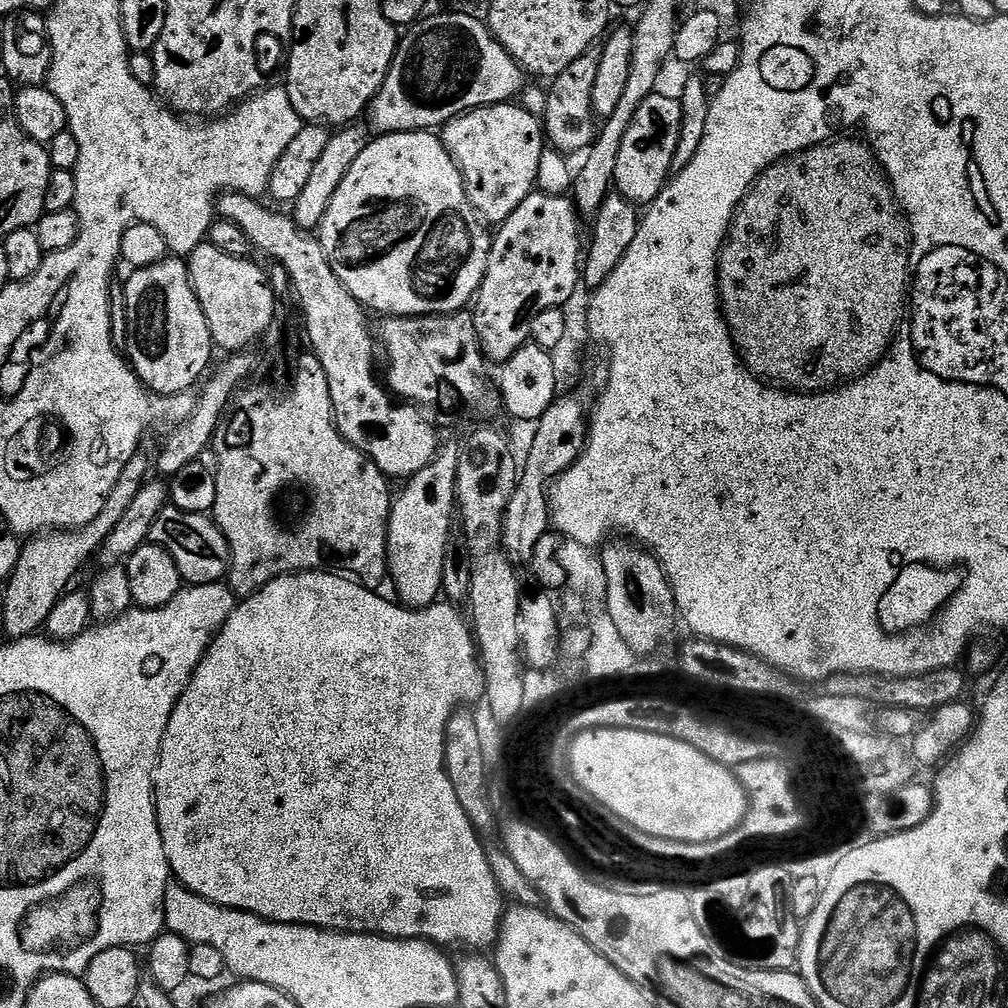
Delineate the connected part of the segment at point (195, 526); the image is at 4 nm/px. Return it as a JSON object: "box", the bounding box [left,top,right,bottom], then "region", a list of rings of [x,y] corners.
{"box":[150,506,232,585],"region":[[[169,506],[158,514],[150,540],[151,543],[168,549],[181,577],[189,585],[214,584],[223,581],[228,575],[232,551],[228,539],[222,534],[222,530],[211,515],[181,511],[176,506]]]}

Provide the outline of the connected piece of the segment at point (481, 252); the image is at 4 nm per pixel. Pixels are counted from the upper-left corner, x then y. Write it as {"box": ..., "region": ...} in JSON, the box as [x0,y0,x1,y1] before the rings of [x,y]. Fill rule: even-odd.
{"box":[318,131,492,317],"region":[[[435,131],[427,132],[390,132],[369,139],[366,150],[358,154],[354,166],[342,178],[330,206],[326,210],[326,218],[318,229],[318,239],[328,259],[328,264],[338,274],[338,278],[350,290],[356,301],[365,309],[381,312],[381,317],[389,316],[445,316],[447,312],[463,312],[473,303],[480,291],[480,283],[488,269],[488,255],[492,249],[492,236],[476,207],[470,202],[468,192],[464,188],[464,173],[460,165],[448,151],[443,139]]]}

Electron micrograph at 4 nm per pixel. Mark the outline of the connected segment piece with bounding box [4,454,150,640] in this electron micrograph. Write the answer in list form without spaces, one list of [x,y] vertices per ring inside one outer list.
[[[144,454],[137,455],[135,461],[128,464],[118,478],[102,514],[94,518],[85,528],[79,530],[49,530],[43,534],[36,534],[21,547],[18,566],[14,574],[7,581],[8,593],[4,596],[4,632],[12,640],[21,640],[24,636],[39,633],[45,627],[50,618],[50,610],[61,597],[69,591],[72,579],[80,572],[80,567],[88,559],[95,557],[100,551],[104,539],[111,534],[114,526],[122,514],[138,498],[138,490],[149,479],[150,460]]]

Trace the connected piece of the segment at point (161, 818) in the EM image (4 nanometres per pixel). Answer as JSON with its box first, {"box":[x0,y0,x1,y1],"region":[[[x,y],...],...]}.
{"box":[156,570,506,950],"region":[[[313,570],[274,578],[265,588],[261,588],[253,596],[243,597],[237,603],[236,609],[220,627],[220,633],[216,635],[216,639],[200,659],[200,665],[196,667],[196,673],[188,683],[188,688],[176,704],[172,723],[166,726],[166,734],[162,738],[160,762],[156,765],[156,813],[162,842],[166,846],[168,867],[171,875],[194,894],[218,906],[237,908],[260,916],[264,920],[272,920],[275,924],[308,924],[311,928],[331,928],[334,932],[363,932],[369,936],[391,936],[393,940],[426,940],[437,946],[465,944],[468,947],[465,949],[468,950],[488,950],[498,939],[500,922],[506,911],[506,900],[494,874],[491,873],[490,863],[487,862],[486,844],[480,841],[483,840],[481,833],[477,832],[470,818],[466,818],[466,810],[462,810],[462,802],[458,802],[458,794],[454,794],[454,786],[450,783],[448,771],[444,768],[444,735],[453,712],[457,711],[458,706],[463,705],[460,704],[463,700],[481,699],[484,690],[476,637],[469,617],[465,613],[463,616],[452,604],[437,602],[428,608],[413,610],[395,599],[387,600],[386,597],[379,596],[380,594],[379,591],[366,588],[363,583],[347,575],[337,574],[332,570]]]}

